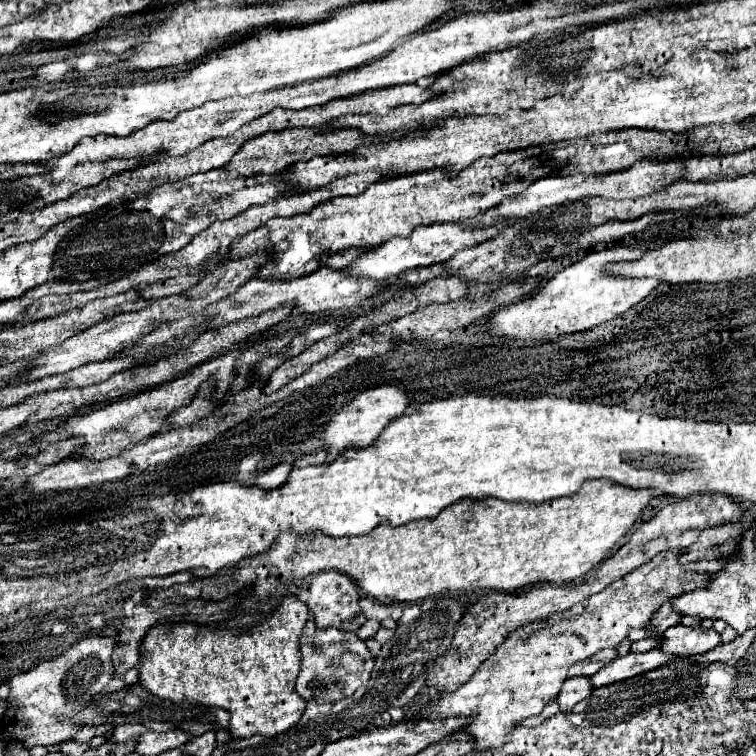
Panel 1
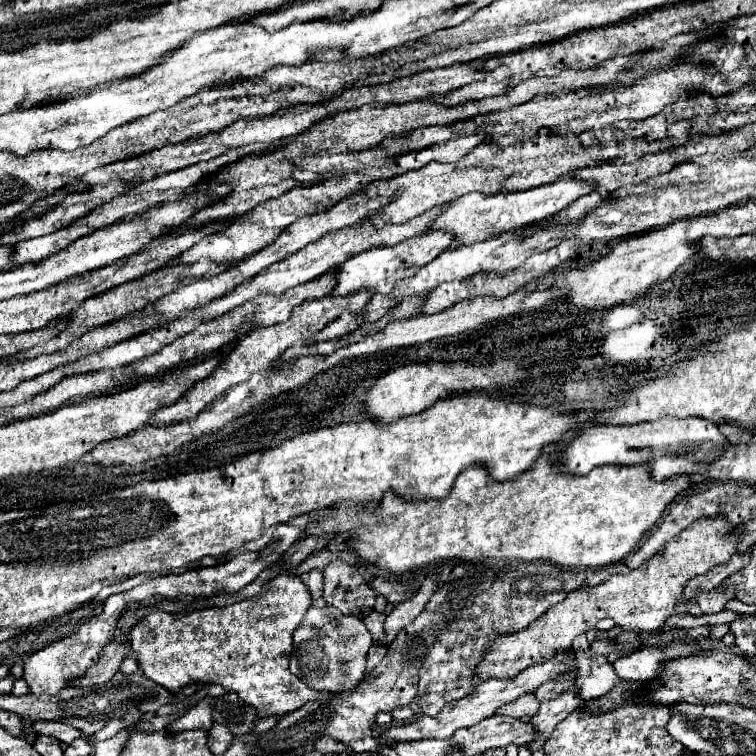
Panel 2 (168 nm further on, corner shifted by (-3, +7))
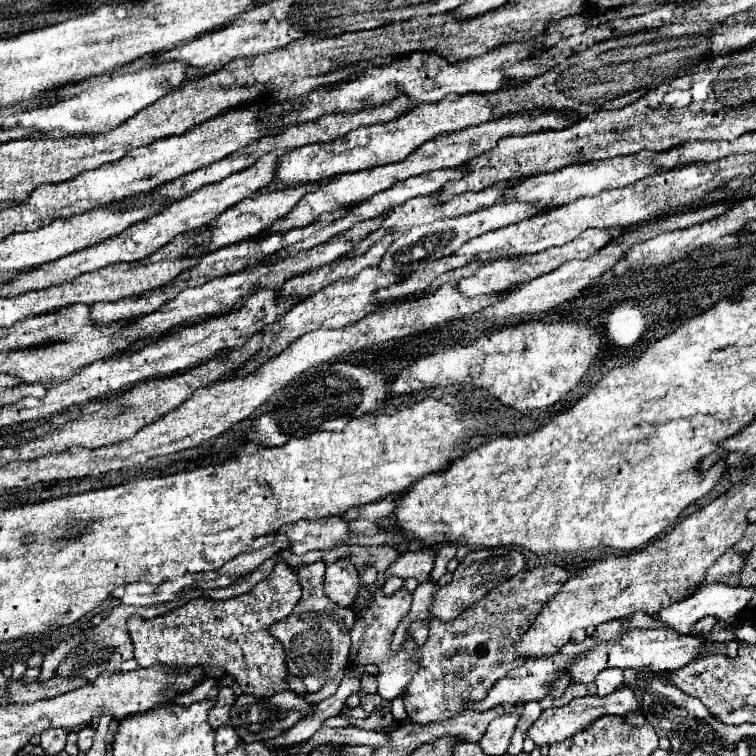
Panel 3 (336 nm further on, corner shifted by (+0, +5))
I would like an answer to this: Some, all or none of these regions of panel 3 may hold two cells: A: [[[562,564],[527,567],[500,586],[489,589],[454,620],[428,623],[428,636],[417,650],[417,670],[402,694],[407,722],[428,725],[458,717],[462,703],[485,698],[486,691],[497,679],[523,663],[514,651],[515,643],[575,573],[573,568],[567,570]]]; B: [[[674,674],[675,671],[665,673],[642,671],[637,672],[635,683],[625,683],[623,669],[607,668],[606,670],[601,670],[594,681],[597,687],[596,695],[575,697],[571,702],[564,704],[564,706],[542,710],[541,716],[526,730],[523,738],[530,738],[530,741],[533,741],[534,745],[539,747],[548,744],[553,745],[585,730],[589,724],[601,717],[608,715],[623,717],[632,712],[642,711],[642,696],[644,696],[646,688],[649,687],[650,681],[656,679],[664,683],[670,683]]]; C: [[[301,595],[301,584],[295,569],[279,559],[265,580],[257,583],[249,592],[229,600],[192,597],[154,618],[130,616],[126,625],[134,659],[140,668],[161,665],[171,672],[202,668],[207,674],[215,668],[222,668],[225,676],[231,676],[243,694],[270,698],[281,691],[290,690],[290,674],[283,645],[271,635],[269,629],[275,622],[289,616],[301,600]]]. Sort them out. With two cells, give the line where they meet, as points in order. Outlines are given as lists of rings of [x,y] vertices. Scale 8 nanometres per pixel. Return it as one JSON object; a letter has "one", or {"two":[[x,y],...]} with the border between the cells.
{"A":"one","B":{"two":[[626,683],[621,684],[607,695],[596,695]]},"C":"one"}

